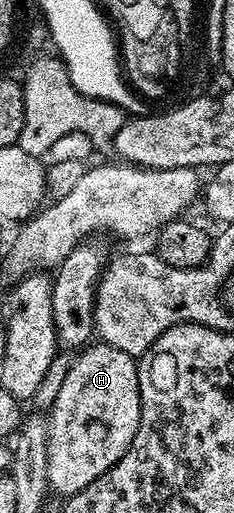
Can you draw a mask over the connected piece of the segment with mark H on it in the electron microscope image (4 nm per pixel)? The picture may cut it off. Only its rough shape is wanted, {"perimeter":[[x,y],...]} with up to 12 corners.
{"perimeter":[[134,356],[74,358],[48,418],[47,483],[70,497],[126,453]]}

